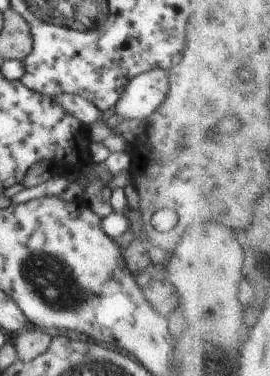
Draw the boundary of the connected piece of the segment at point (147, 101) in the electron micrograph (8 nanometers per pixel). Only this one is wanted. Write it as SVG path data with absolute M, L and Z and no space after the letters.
M152 69L130 80L115 109L118 118L145 121L165 101L169 75L164 69Z

